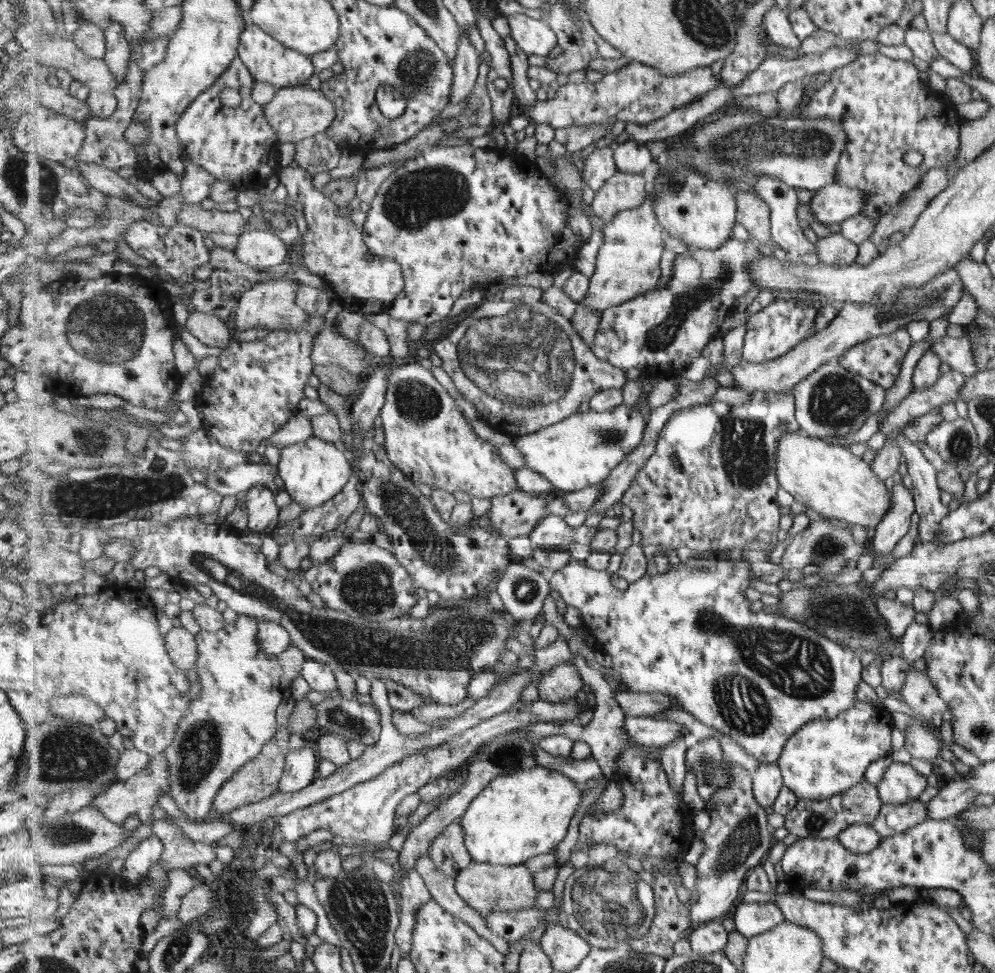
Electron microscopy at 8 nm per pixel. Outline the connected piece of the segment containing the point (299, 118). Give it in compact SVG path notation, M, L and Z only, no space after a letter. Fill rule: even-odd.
M307 86L278 89L273 100L265 105L265 113L271 127L277 131L280 143L295 142L327 132L338 118L336 105L321 89L311 90Z

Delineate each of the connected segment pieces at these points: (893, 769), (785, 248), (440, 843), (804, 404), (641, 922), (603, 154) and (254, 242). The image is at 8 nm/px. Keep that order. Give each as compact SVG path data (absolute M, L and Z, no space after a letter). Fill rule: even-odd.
M891 761L875 786L883 804L903 804L917 801L924 792L925 778L917 774L909 763Z
M767 173L754 178L754 190L756 193L768 202L772 210L772 242L770 243L774 249L774 254L781 261L793 261L793 263L807 263L808 265L816 265L820 263L819 255L817 255L817 245L807 236L805 230L799 226L799 216L797 216L797 206L799 206L799 196L797 190L781 179L773 178Z
M461 822L451 823L443 834L435 836L428 855L435 861L435 867L447 875L457 876L461 870L472 864L473 855L469 853L465 829Z
M830 362L804 378L794 388L796 395L796 418L800 428L809 435L845 436L851 430L859 430L875 412L881 410L885 393L881 386L873 384L865 376L847 371Z
M589 863L576 869L565 882L563 898L558 905L558 924L567 929L576 930L583 938L587 939L593 948L607 949L628 946L633 939L639 939L651 929L659 908L653 886L646 883L639 875L633 873L634 869L622 864L617 872L607 872L599 865Z
M614 145L609 148L597 149L585 160L585 166L582 171L583 182L587 183L588 187L595 192L618 171L614 160L614 150Z
M257 230L238 237L234 252L239 261L250 267L271 268L286 262L288 248L274 232Z

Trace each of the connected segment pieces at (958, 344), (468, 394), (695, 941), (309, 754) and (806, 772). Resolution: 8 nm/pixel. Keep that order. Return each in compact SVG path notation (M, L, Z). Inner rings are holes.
M944 335L932 339L928 350L933 352L941 363L946 363L953 371L959 371L964 377L977 372L972 360L971 346L965 336L954 338Z
M487 298L485 302L470 312L469 315L461 318L459 323L452 329L452 332L447 334L447 336L443 336L441 340L437 340L432 348L442 359L442 368L449 373L449 377L453 379L453 383L457 385L457 389L463 393L465 399L473 402L475 409L479 409L479 413L481 413L482 418L486 420L487 424L495 431L500 431L511 436L533 434L548 426L556 425L558 422L572 417L573 414L579 411L579 406L583 402L589 403L597 393L607 389L621 389L629 382L625 370L613 367L609 362L604 362L596 356L592 347L585 342L585 338L581 338L581 334L575 330L571 319L569 320L565 316L562 316L554 306L548 306L542 302L539 304L525 302L506 303L503 300L497 301Z
M710 920L701 926L694 928L689 939L696 952L702 954L724 951L729 942L729 931L723 922Z
M308 745L289 752L286 759L285 770L279 781L279 792L299 791L318 778L317 752Z
M859 702L835 718L819 718L803 726L784 748L778 762L784 786L789 786L798 800L829 800L845 793L865 778L867 768L891 750L889 714L871 704Z

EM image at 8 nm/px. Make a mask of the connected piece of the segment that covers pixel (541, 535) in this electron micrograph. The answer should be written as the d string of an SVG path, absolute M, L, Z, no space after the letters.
M549 514L545 520L541 520L541 524L537 525L537 528L533 529L529 538L535 546L543 548L543 550L569 551L571 542L590 545L595 532L597 532L597 526L587 527L583 523L572 528L563 520L563 517Z

